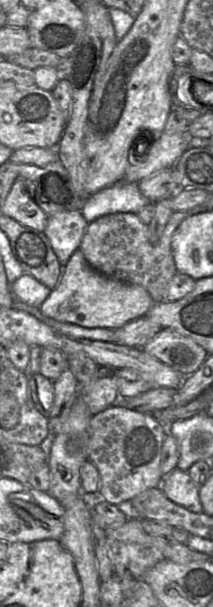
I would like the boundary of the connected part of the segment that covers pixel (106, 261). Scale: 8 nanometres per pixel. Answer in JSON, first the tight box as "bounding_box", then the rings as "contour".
{"bounding_box":[79,211,186,303],"contour":[[[183,211],[173,212],[161,238],[156,244],[148,239],[148,225],[134,213],[114,213],[87,223],[79,249],[89,265],[105,276],[144,287],[154,303],[165,301],[171,279],[176,274],[171,251],[171,238],[180,223],[186,218]]]}

